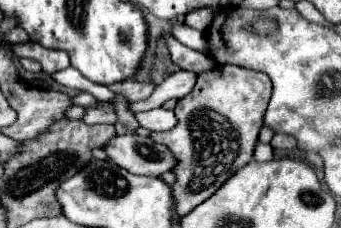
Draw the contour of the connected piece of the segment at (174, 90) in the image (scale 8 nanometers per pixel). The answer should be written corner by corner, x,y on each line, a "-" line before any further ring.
180,70
176,74
170,74
162,84
156,86
156,90
152,92
152,96
148,100
142,100
142,102
134,102
134,104
128,104
128,110
130,112
144,112
144,110
152,110
152,108
160,108
166,100
170,98
184,98
196,84
196,74
194,72
186,72
186,70

